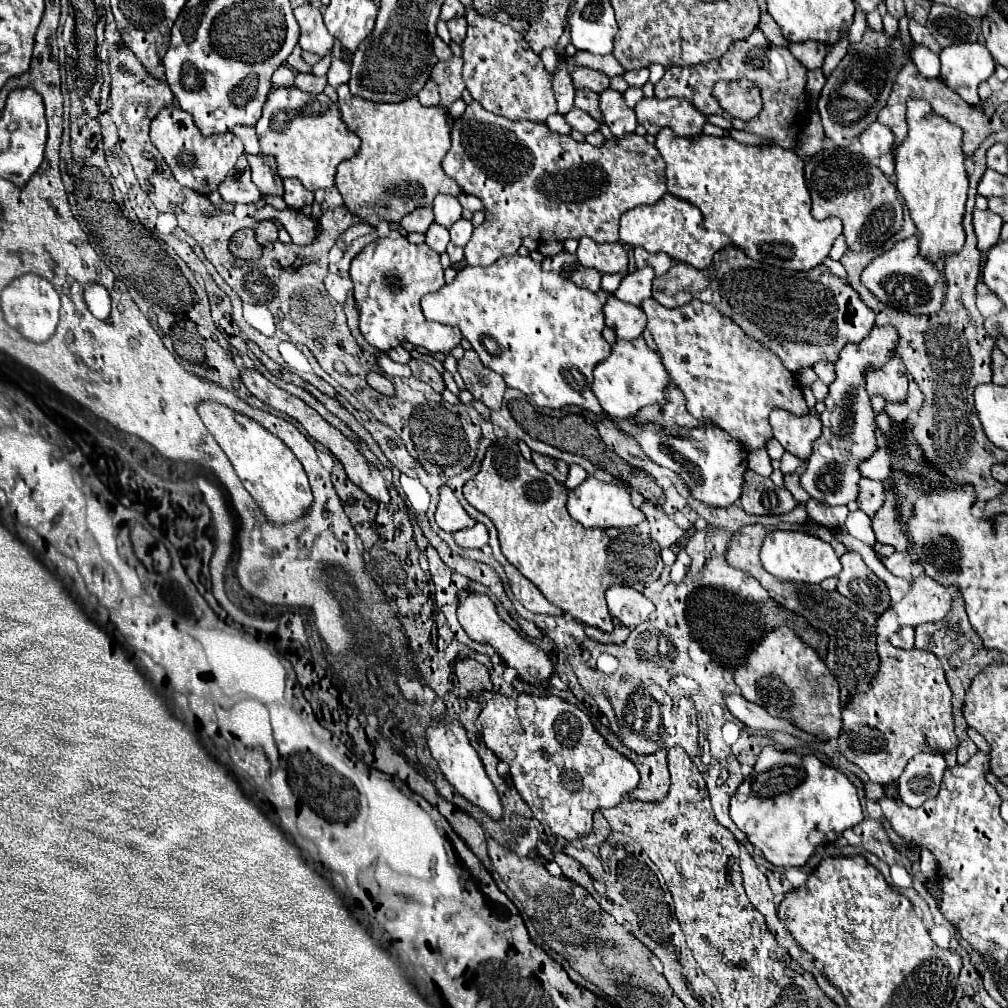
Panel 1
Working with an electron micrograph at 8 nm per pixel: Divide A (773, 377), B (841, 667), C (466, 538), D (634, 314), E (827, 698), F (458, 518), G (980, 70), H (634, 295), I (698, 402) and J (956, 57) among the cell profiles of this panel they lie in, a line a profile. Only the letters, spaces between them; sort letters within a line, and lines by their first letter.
A I
B
C
D
E
F
G J
H

